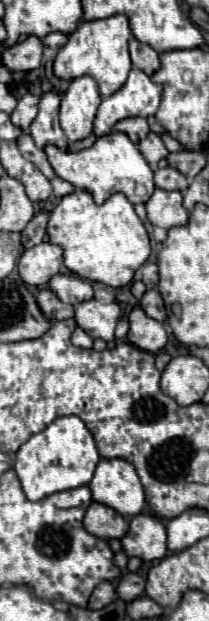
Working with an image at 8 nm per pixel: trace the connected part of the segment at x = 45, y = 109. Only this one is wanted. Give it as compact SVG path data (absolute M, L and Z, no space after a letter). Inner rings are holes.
M45 93L39 103L39 113L35 121L29 127L29 135L33 137L35 145L39 149L47 145L57 145L59 149L67 147L65 133L59 125L59 95L55 93Z

